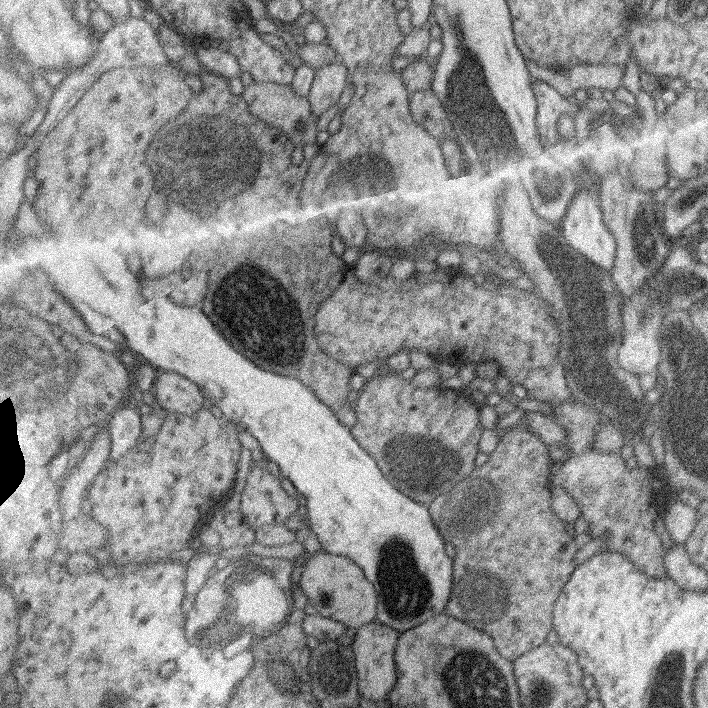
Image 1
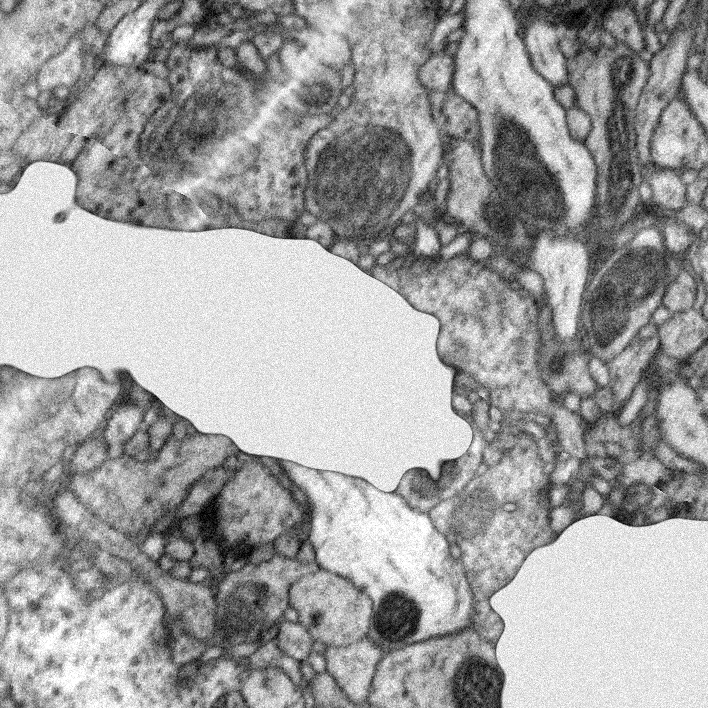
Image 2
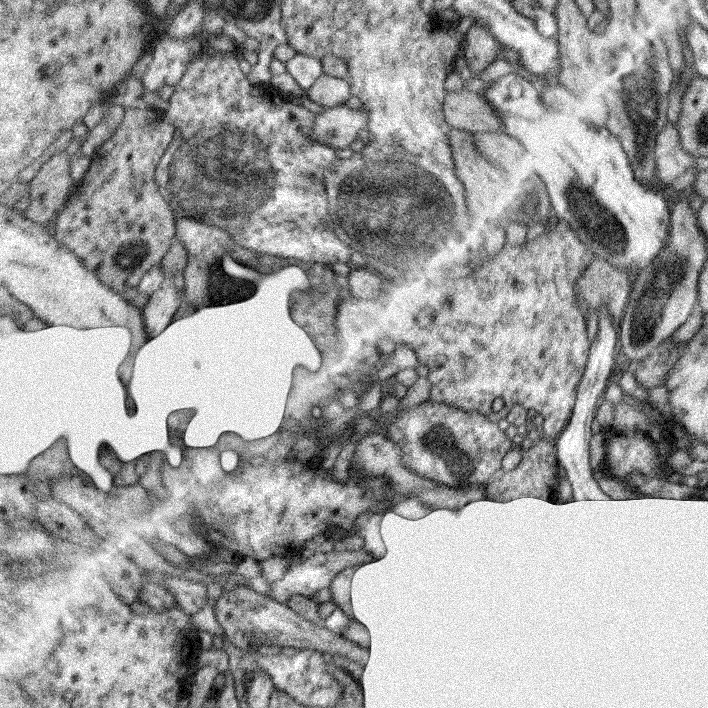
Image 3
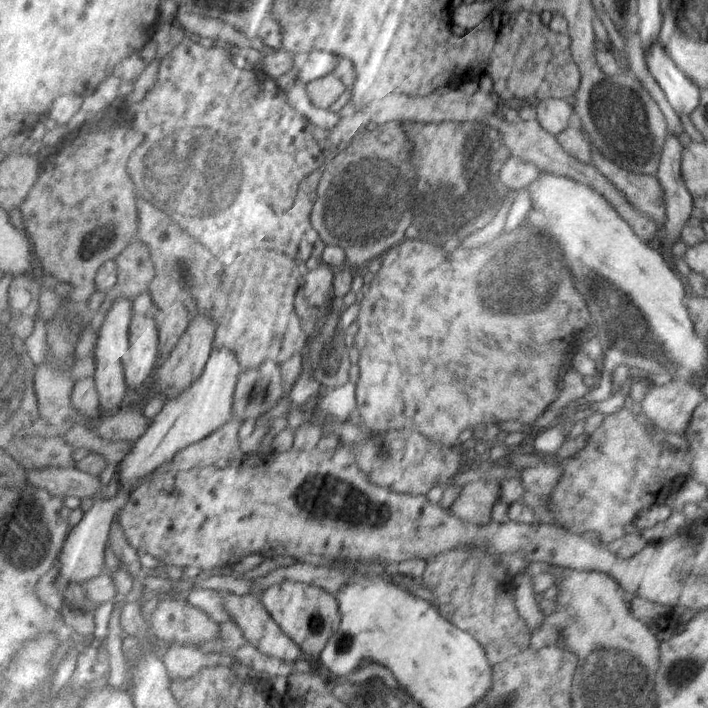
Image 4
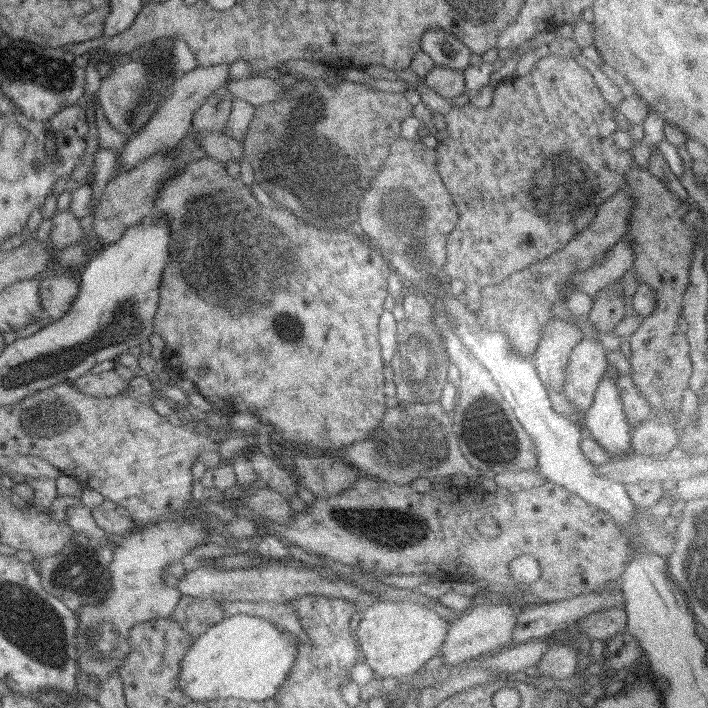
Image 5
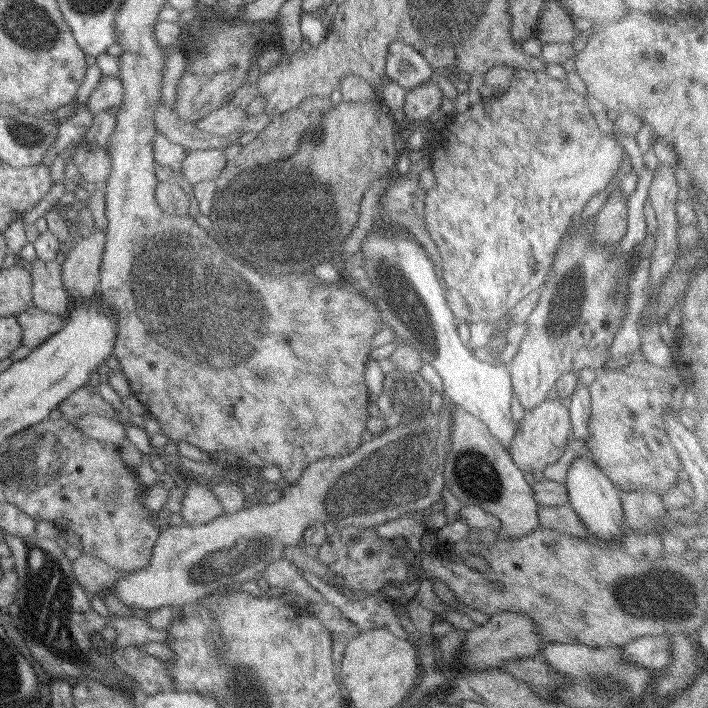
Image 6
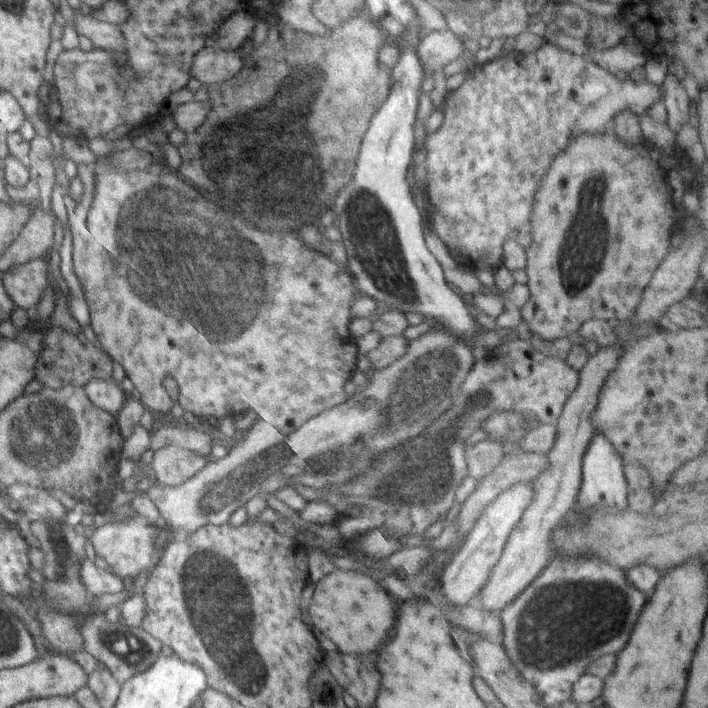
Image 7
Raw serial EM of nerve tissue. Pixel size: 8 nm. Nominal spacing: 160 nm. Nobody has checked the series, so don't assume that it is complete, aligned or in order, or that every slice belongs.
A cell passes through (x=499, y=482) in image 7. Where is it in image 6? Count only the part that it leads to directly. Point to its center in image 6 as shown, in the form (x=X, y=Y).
(x=563, y=521)

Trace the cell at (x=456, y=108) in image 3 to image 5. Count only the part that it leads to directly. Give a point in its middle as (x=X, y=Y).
(x=129, y=199)

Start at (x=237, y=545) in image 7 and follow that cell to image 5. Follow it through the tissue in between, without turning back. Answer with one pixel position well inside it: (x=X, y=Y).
(x=310, y=698)

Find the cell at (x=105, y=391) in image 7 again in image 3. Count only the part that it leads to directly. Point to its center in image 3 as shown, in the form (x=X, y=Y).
(x=697, y=403)

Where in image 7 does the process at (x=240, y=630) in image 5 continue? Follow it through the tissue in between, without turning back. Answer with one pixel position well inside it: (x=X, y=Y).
(x=145, y=706)

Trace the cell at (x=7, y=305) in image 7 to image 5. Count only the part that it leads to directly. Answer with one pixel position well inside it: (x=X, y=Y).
(x=15, y=307)

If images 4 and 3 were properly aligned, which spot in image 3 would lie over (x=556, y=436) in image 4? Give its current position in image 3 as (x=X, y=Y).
(x=582, y=421)

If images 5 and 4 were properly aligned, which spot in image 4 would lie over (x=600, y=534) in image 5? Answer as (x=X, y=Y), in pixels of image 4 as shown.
(x=128, y=511)

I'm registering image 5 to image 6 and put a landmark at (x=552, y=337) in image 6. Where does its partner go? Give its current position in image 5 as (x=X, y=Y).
(x=587, y=295)

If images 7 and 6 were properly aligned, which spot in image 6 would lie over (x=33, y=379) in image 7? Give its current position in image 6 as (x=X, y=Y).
(x=42, y=415)

